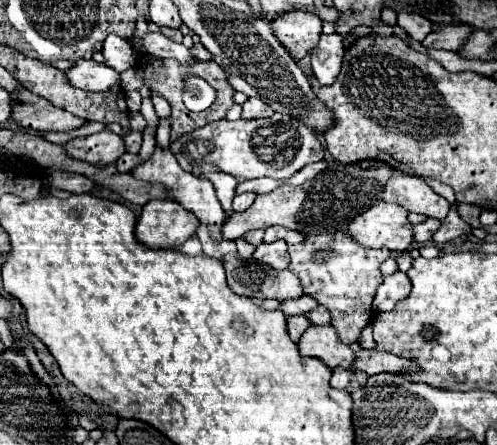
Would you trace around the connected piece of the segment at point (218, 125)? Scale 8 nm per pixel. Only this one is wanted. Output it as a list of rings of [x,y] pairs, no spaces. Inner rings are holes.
[[[281,113],[255,121],[215,121],[201,129],[195,129],[193,133],[183,135],[169,149],[183,171],[191,171],[193,167],[201,167],[203,163],[213,163],[223,173],[229,173],[237,179],[287,179],[289,175],[295,175],[301,167],[321,161],[325,153],[319,137],[309,127]]]

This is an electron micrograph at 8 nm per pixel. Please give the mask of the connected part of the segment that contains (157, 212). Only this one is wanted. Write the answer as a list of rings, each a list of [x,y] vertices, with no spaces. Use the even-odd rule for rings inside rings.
[[[155,199],[143,205],[135,225],[135,237],[151,249],[177,249],[195,235],[197,227],[199,219],[185,211],[177,201]]]

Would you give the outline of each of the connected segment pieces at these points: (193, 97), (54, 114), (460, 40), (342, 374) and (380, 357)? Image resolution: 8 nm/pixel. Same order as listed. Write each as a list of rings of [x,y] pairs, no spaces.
[[[189,77],[185,81],[183,103],[189,111],[193,111],[193,113],[207,111],[213,101],[215,101],[215,91],[207,81],[203,81],[199,77]]]
[[[23,89],[11,93],[11,119],[25,129],[33,131],[71,131],[81,127],[85,121],[69,115],[65,109],[57,109],[49,101],[31,91]]]
[[[443,25],[439,31],[429,33],[423,39],[423,47],[427,49],[445,49],[445,51],[457,51],[463,47],[465,39],[471,35],[473,29],[469,25]]]
[[[335,367],[333,369],[333,377],[331,377],[331,387],[335,387],[335,389],[347,389],[351,379],[353,379],[353,371],[343,369],[343,367]]]
[[[361,349],[355,353],[353,361],[353,371],[365,371],[367,375],[377,375],[377,373],[399,373],[399,371],[413,371],[415,363],[403,357],[397,357],[393,353],[385,351],[375,351],[375,349]]]

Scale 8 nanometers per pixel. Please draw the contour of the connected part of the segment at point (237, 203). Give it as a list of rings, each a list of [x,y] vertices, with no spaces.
[[[255,193],[235,195],[235,199],[233,199],[233,211],[245,211],[245,209],[251,207],[253,201],[255,201]]]

